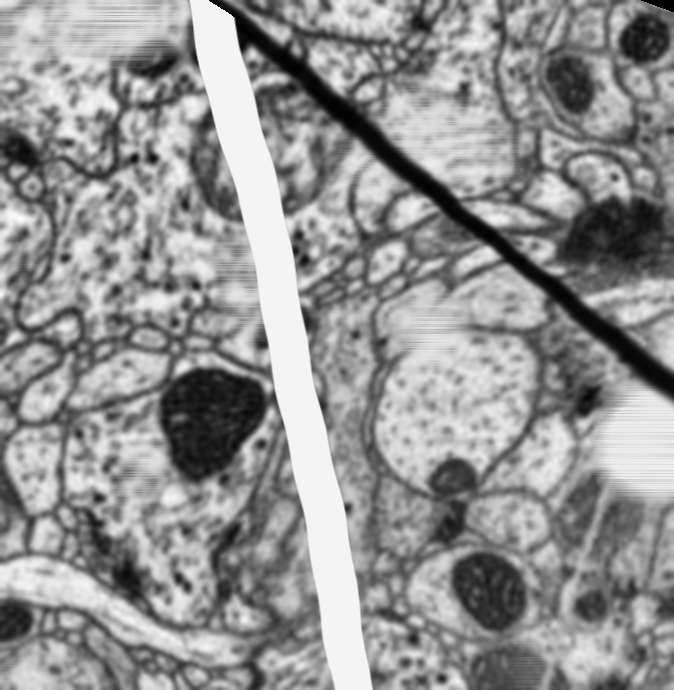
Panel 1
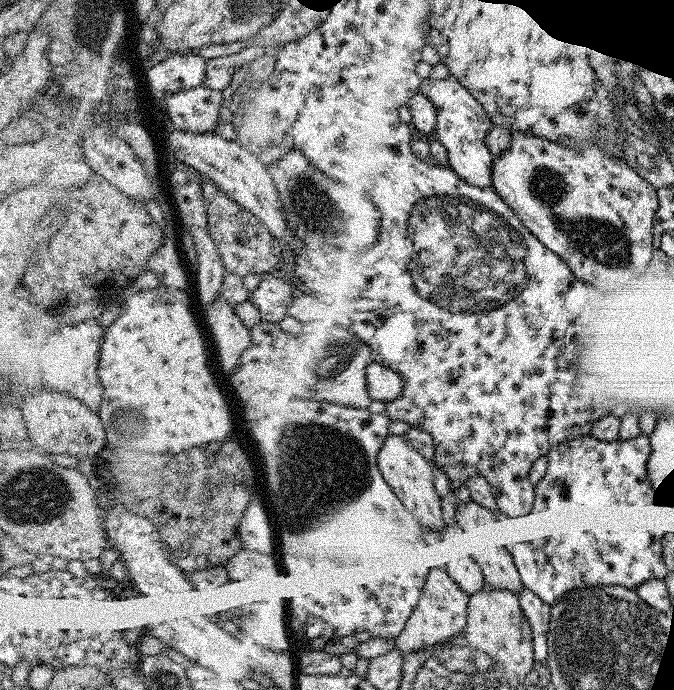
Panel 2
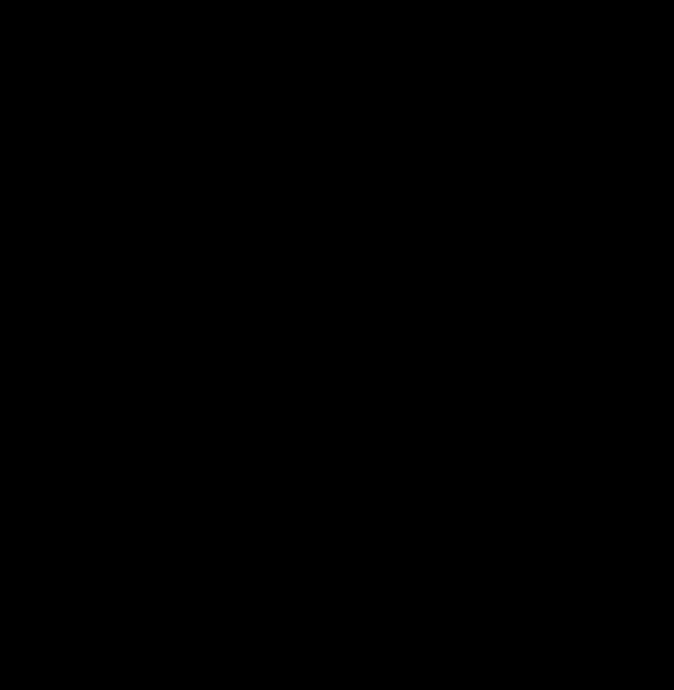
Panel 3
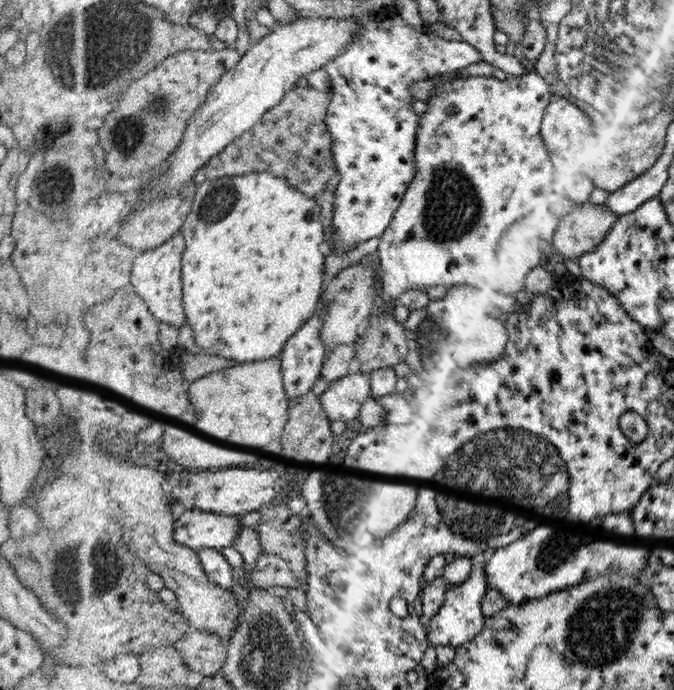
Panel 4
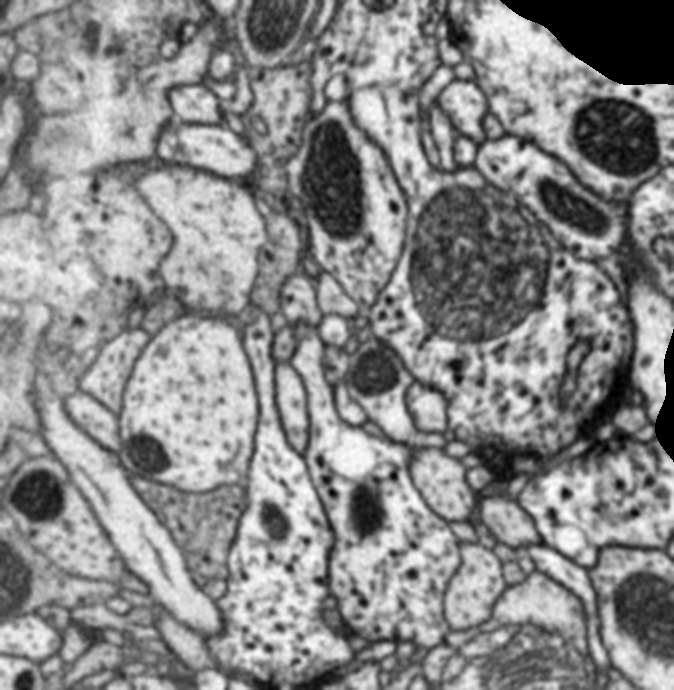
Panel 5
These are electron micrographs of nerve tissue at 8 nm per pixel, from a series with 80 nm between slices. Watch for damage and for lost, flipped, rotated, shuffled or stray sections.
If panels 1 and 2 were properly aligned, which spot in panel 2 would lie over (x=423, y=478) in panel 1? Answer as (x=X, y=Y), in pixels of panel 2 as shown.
(x=154, y=436)

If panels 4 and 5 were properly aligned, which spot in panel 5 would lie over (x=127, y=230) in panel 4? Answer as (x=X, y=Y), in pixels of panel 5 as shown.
(x=61, y=415)

